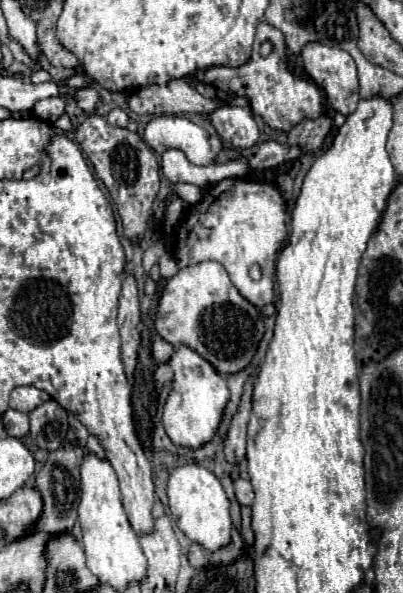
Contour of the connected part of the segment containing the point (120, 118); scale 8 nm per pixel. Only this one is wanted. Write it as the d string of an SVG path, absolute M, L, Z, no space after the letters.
M112 109L112 111L108 113L106 121L108 121L110 125L116 125L116 127L126 127L126 123L128 123L128 113L122 111L122 109Z

